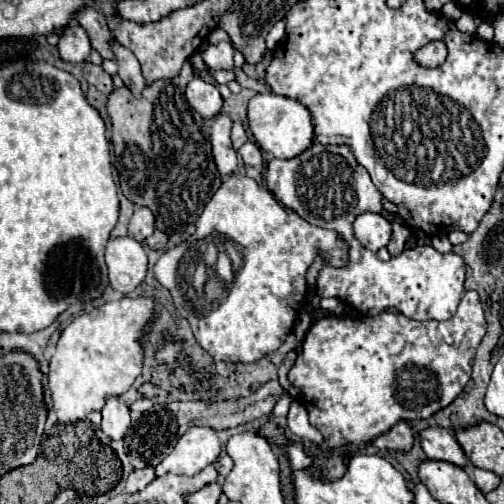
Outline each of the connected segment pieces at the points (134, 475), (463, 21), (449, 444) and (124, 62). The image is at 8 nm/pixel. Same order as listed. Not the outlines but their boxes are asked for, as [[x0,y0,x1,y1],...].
[[126,467,156,495],[456,13,482,33],[420,427,470,469],[114,43,146,99]]

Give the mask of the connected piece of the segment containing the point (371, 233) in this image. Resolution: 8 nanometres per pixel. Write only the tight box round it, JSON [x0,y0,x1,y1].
[354,213,392,251]

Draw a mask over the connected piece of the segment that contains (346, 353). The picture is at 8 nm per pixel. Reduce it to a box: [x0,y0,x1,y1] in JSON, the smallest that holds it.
[288,291,486,451]

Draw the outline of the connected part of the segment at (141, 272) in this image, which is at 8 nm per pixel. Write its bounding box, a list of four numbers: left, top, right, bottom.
[106,237,148,295]

